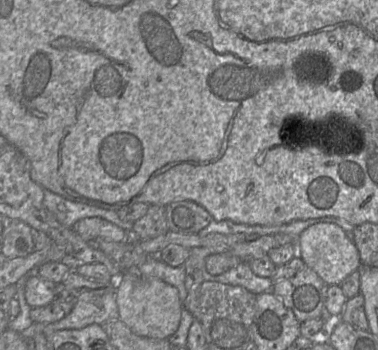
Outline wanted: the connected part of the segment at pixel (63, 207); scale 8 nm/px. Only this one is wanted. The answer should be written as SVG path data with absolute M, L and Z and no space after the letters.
M48 189L43 190L43 205L55 215L57 221L63 227L68 229L71 229L77 221L90 217L107 220L130 234L133 228L133 223L122 221L116 210L107 210L85 203L74 202Z

